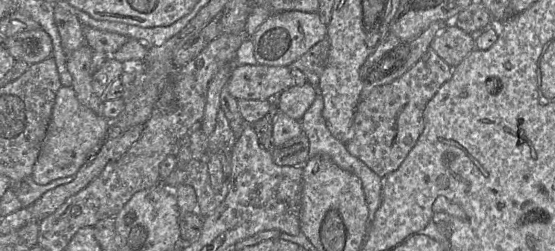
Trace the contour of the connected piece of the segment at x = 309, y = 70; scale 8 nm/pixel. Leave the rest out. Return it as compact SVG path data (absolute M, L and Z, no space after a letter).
M328 37L322 39L287 67L291 70L301 70L306 76L307 82L318 88L320 76L326 67L330 45Z

